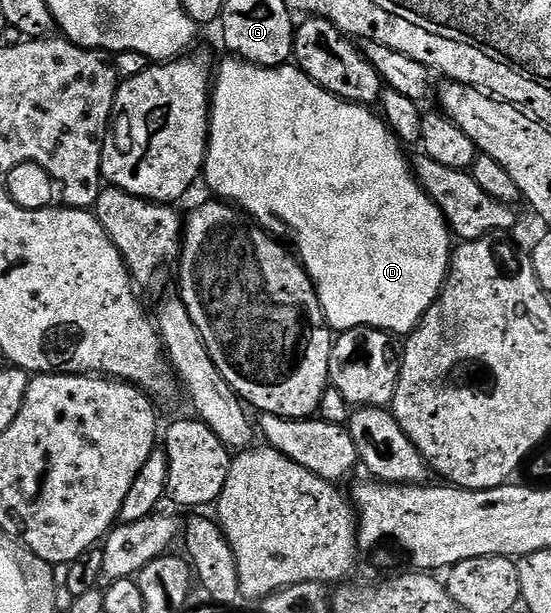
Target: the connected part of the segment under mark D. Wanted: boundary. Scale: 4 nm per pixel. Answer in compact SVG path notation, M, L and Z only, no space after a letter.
M226 57L218 67L218 75L212 79L210 97L210 143L206 147L204 183L215 191L219 200L225 201L250 216L259 227L279 241L285 241L296 252L302 268L314 283L326 321L335 332L351 331L357 327L375 327L391 336L409 336L418 322L438 300L446 275L450 272L452 254L452 232L444 213L432 201L432 197L418 184L411 160L406 160L403 144L381 118L373 115L369 106L350 103L328 94L316 81L312 81L297 66L257 67L255 63L244 63L237 57Z

